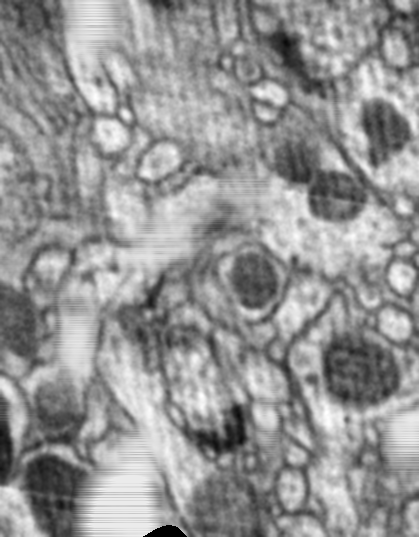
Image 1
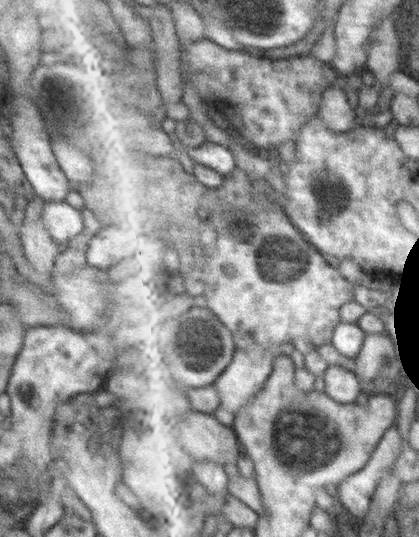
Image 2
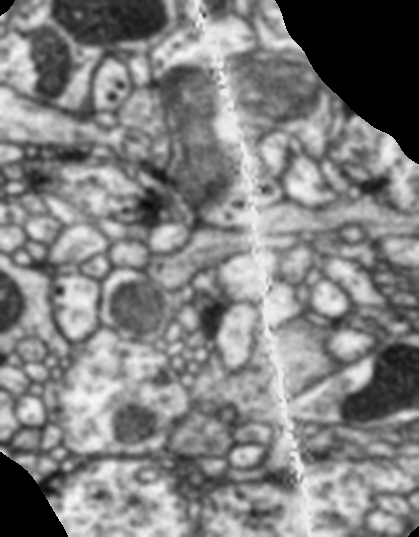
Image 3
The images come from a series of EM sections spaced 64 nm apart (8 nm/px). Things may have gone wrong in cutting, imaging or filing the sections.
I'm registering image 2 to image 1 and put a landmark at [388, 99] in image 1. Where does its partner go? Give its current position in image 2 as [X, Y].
[332, 161]

